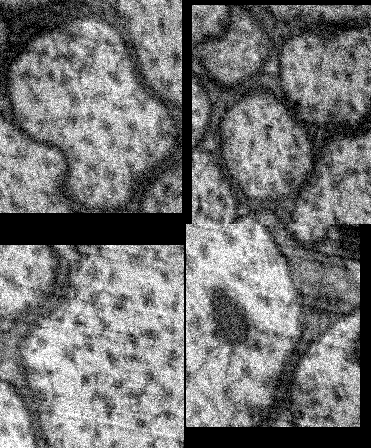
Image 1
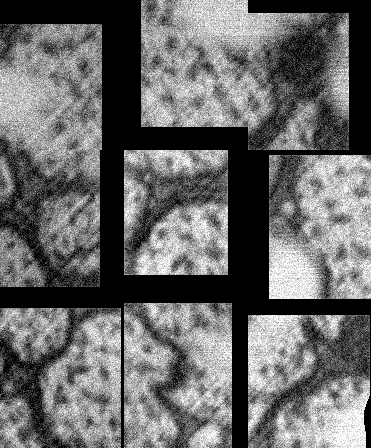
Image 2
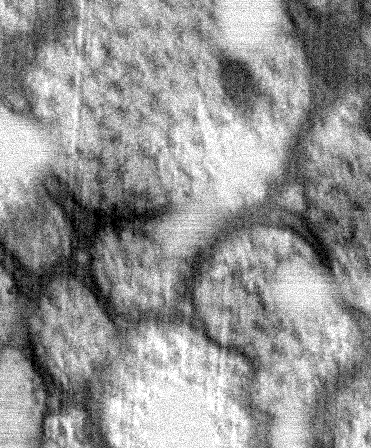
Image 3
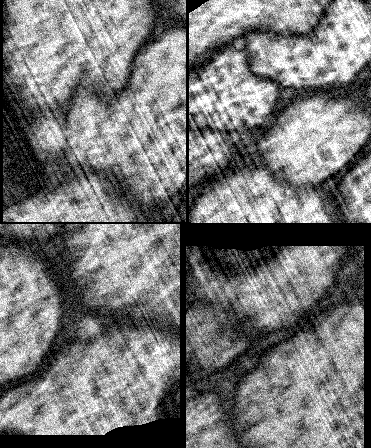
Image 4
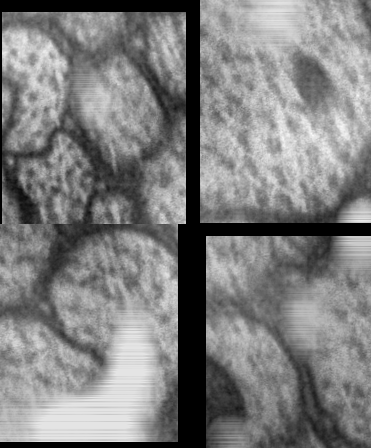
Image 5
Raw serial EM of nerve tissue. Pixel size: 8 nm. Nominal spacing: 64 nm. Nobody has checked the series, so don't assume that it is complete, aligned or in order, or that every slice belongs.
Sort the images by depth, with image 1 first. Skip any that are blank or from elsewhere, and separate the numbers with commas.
1, 3, 5, 4, 2

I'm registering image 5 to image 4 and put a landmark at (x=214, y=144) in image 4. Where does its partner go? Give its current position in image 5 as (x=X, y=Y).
(x=101, y=204)

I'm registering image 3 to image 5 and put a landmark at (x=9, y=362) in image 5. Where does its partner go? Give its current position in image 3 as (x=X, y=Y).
(x=152, y=363)

